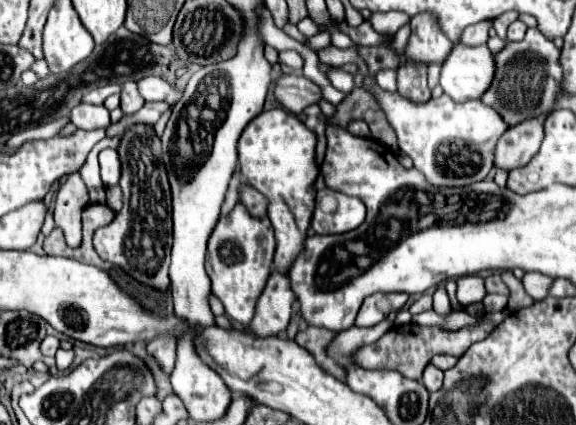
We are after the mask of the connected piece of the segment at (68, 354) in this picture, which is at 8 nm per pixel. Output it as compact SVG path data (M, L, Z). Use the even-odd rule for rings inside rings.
M59 349L57 355L55 355L55 359L57 359L57 367L59 367L61 371L65 371L65 369L71 367L71 363L73 363L73 359L75 359L75 353L73 353L73 349L71 349L71 351Z

